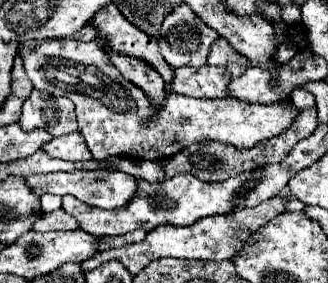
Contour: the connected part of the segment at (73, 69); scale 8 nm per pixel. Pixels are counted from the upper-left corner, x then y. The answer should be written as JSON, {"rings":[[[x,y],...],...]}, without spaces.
{"rings":[[[57,38],[57,40],[45,40],[39,42],[37,48],[19,46],[19,56],[25,64],[25,70],[29,74],[29,80],[33,82],[35,90],[49,92],[51,96],[67,96],[75,104],[77,112],[77,124],[79,132],[85,136],[85,142],[93,154],[93,158],[101,160],[107,156],[125,156],[125,158],[143,158],[143,160],[165,160],[169,156],[175,156],[183,148],[195,142],[223,142],[231,144],[237,150],[249,150],[257,146],[263,140],[269,140],[283,130],[289,128],[293,118],[299,114],[293,104],[247,104],[235,98],[213,98],[213,100],[197,100],[191,96],[177,96],[175,92],[165,92],[165,104],[163,108],[153,108],[149,104],[149,98],[141,88],[137,88],[133,82],[125,80],[117,68],[109,62],[107,54],[95,44],[95,42],[79,42],[73,38]]]}

